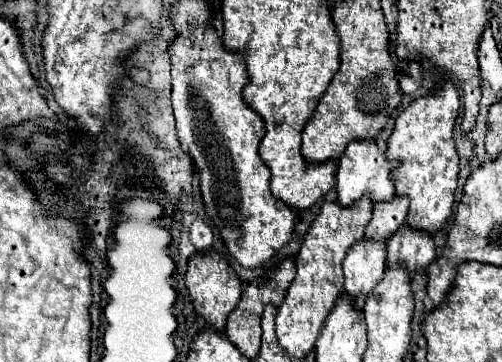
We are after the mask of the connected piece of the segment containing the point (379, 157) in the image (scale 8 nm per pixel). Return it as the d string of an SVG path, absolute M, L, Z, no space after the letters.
M360 140L360 142L350 142L338 160L338 172L336 172L336 192L338 192L338 202L342 206L354 204L362 194L370 194L374 202L380 200L390 200L396 190L392 182L392 170L396 168L398 162L390 162L384 152L376 146L374 140Z

